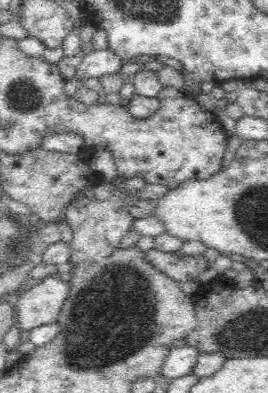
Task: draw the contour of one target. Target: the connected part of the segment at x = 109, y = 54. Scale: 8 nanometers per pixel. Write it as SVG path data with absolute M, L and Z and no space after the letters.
M109 48L93 50L82 57L76 67L75 78L100 78L107 74L118 74L123 64L122 59Z

